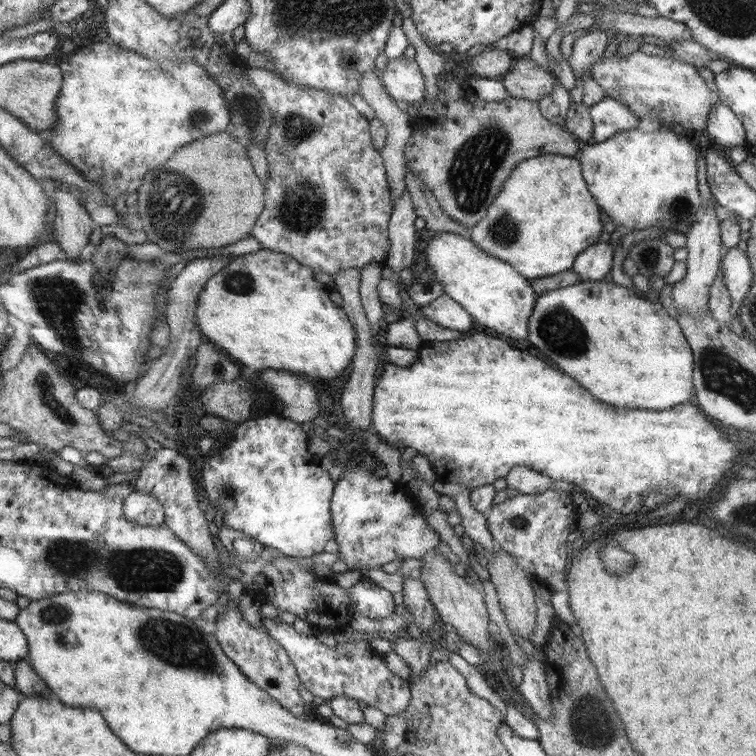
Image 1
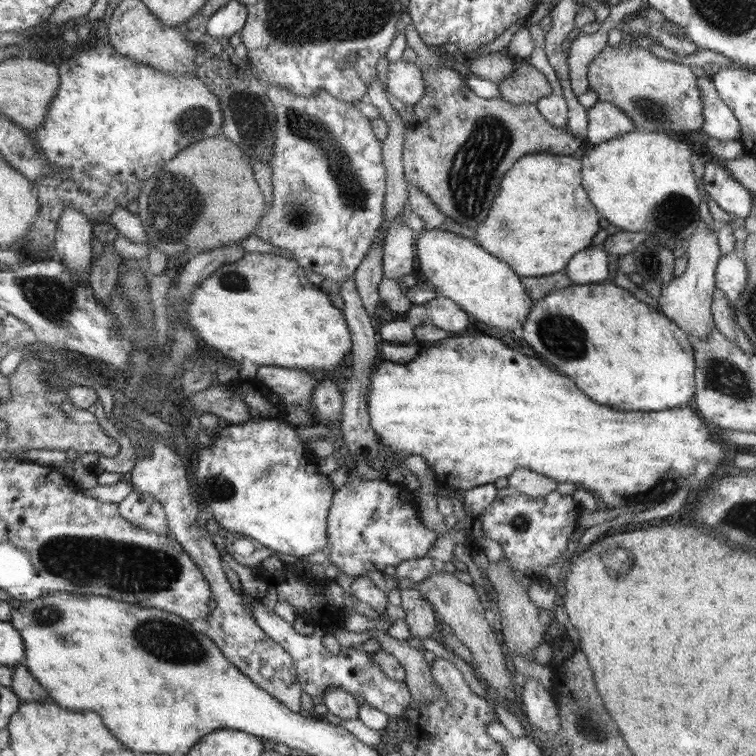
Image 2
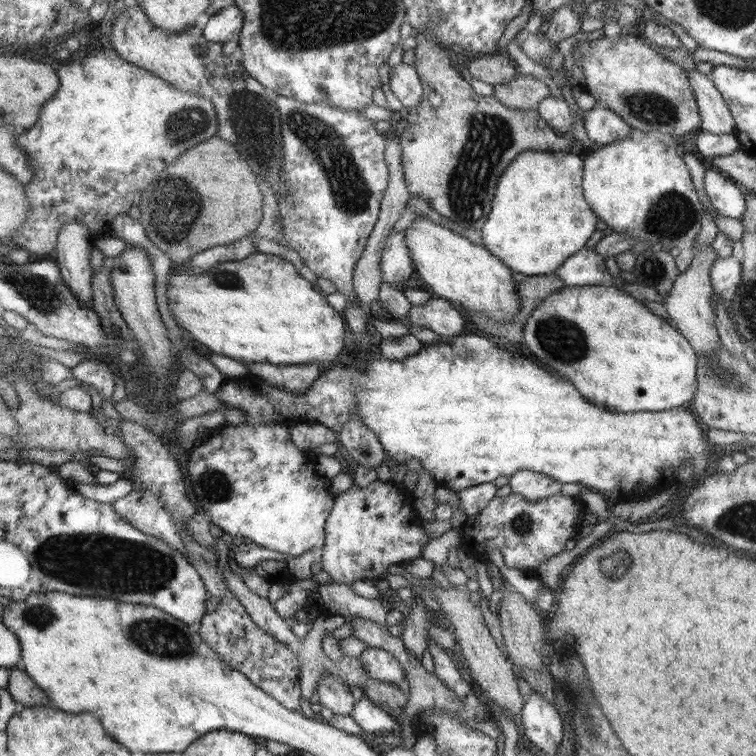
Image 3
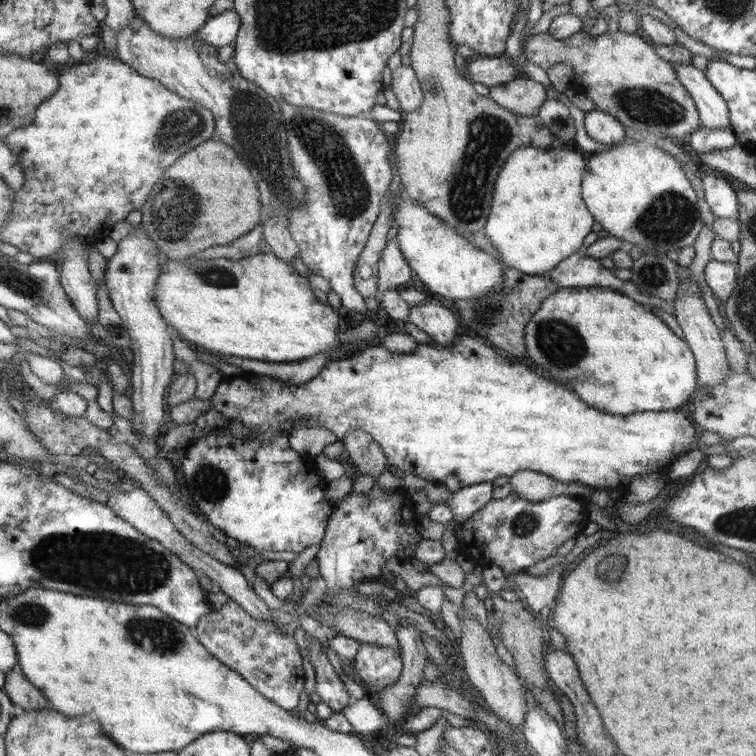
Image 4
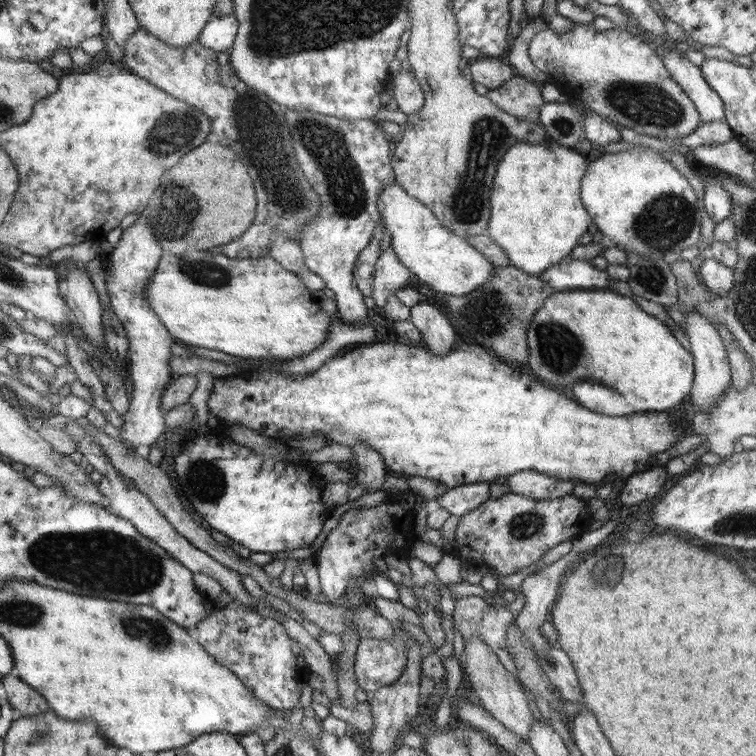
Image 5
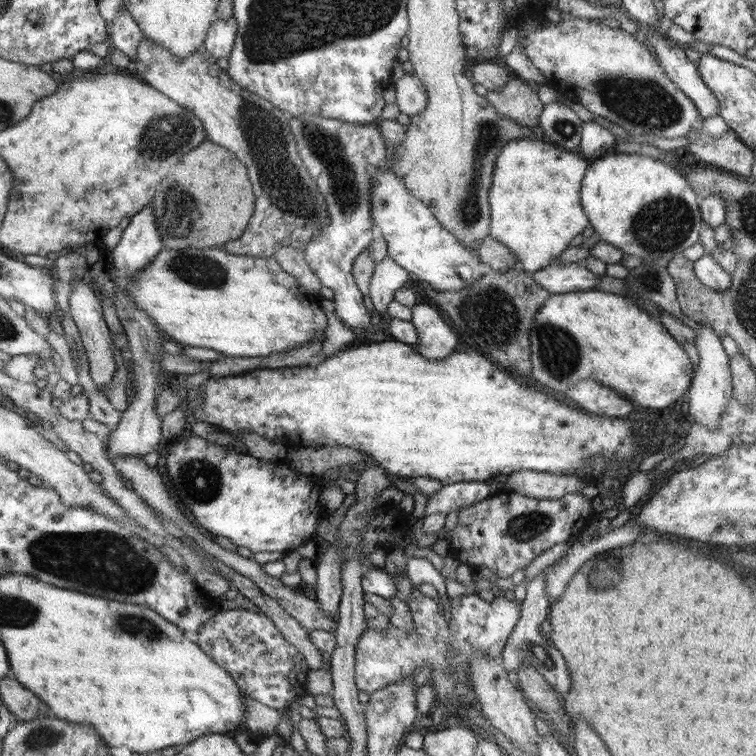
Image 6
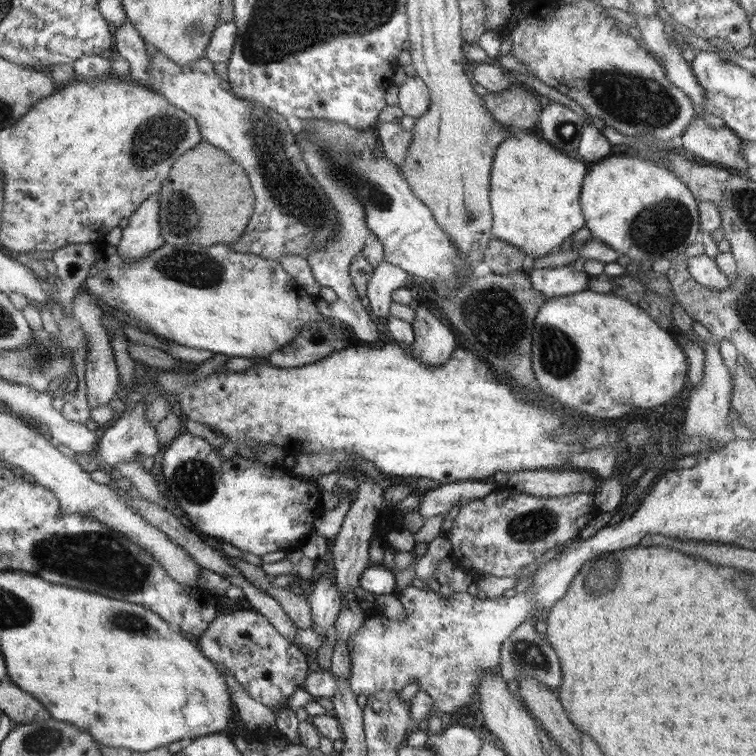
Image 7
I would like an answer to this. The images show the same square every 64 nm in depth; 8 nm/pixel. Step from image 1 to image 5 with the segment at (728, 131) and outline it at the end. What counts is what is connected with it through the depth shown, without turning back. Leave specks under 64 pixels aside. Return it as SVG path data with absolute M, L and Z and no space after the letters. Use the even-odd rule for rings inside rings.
M675 51L665 52L662 60L668 67L671 76L697 104L702 120L706 122L724 121L725 108L718 93L706 82L701 68L694 65L684 53Z

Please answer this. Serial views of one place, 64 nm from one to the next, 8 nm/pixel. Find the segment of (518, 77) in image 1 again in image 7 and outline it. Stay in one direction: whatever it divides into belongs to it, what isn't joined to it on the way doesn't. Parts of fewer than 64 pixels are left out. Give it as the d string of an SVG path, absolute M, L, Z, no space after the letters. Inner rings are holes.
M521 82L511 84L504 92L492 92L483 96L485 105L498 124L518 133L534 131L541 111L539 95Z

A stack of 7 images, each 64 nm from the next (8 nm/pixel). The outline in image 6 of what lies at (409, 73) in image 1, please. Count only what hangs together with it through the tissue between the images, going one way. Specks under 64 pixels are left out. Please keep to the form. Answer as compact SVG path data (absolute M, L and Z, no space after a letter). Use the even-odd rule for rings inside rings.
M404 73L395 81L396 104L408 116L420 114L428 106L428 93L425 85L416 75Z

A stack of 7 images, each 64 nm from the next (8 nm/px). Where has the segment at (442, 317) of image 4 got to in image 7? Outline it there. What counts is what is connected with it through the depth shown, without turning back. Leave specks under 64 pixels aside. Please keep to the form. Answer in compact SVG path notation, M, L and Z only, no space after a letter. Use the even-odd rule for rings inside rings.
M424 305L416 311L417 318L411 323L415 334L411 354L425 364L446 364L456 351L456 334Z

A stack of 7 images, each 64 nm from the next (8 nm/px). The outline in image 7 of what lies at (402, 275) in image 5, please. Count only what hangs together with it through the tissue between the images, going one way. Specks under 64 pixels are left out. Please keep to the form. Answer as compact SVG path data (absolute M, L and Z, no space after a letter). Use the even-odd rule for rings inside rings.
M385 260L372 271L365 295L368 296L370 312L373 312L374 316L378 318L390 316L389 308L393 301L391 293L405 287L408 276L405 270Z

